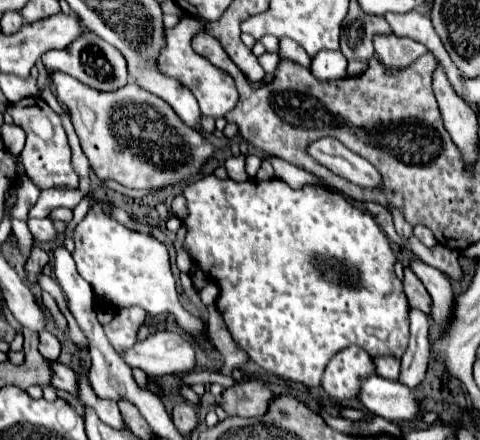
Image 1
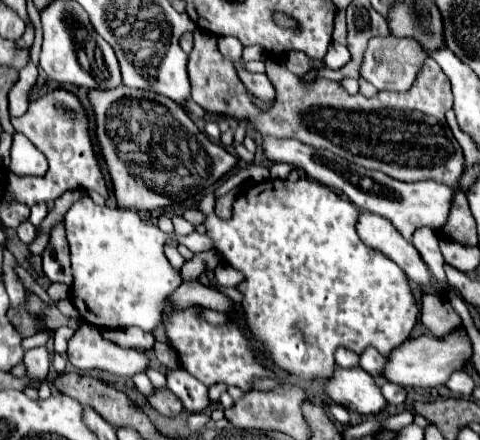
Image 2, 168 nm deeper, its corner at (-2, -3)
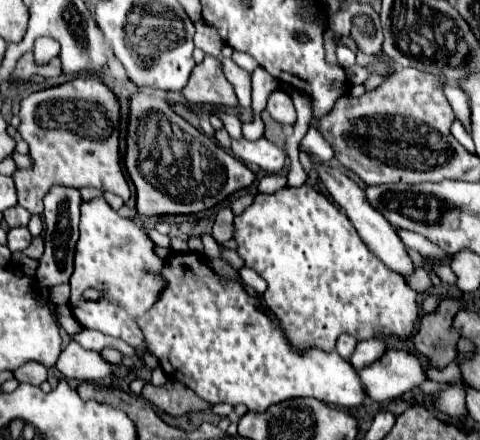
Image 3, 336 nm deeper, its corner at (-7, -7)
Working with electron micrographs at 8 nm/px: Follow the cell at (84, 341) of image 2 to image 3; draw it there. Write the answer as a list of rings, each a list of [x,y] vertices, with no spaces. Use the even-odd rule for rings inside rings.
[[[70,341],[68,347],[60,353],[56,365],[54,365],[66,381],[98,381],[114,369],[108,365],[98,351],[88,351],[76,341]]]

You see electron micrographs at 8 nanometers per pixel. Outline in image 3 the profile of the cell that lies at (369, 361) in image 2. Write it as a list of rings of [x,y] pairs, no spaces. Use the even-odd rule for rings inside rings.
[[[382,339],[358,341],[348,363],[354,365],[354,369],[360,369],[360,367],[366,367],[368,363],[374,363],[378,359],[378,355],[382,355],[382,353],[384,353],[384,341]]]

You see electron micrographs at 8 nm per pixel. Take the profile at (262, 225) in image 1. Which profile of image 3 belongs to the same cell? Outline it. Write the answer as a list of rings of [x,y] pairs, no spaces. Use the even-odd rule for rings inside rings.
[[[286,187],[274,195],[258,193],[254,203],[234,219],[234,225],[238,255],[248,267],[266,279],[266,305],[282,323],[288,339],[292,339],[296,347],[316,345],[324,351],[332,351],[340,333],[354,335],[362,341],[378,335],[396,335],[404,339],[414,331],[420,313],[416,291],[406,285],[400,273],[388,269],[364,245],[346,213],[314,187]]]

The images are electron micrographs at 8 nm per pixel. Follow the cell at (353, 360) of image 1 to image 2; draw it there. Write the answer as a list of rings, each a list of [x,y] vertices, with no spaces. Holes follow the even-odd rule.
[[[337,349],[335,353],[335,363],[343,369],[351,369],[351,367],[357,367],[359,365],[359,355],[355,355],[353,351],[349,349]]]

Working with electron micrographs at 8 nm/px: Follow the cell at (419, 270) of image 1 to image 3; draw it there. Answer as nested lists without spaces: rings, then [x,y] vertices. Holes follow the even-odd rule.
[[[316,163],[316,171],[318,171],[320,181],[322,181],[324,187],[328,189],[328,195],[344,209],[344,213],[348,215],[348,219],[352,221],[352,225],[356,227],[356,231],[358,231],[358,235],[364,239],[364,243],[366,243],[392,271],[396,271],[396,273],[400,273],[400,275],[412,273],[412,271],[414,271],[414,265],[412,265],[412,259],[410,259],[408,253],[406,253],[404,243],[402,243],[400,237],[396,235],[394,227],[384,219],[384,215],[380,215],[380,211],[376,211],[376,209],[368,203],[368,199],[366,199],[366,195],[364,195],[364,189],[360,189],[350,177],[346,177],[346,175],[340,173],[338,169],[330,169],[330,167],[326,167],[326,165]]]

